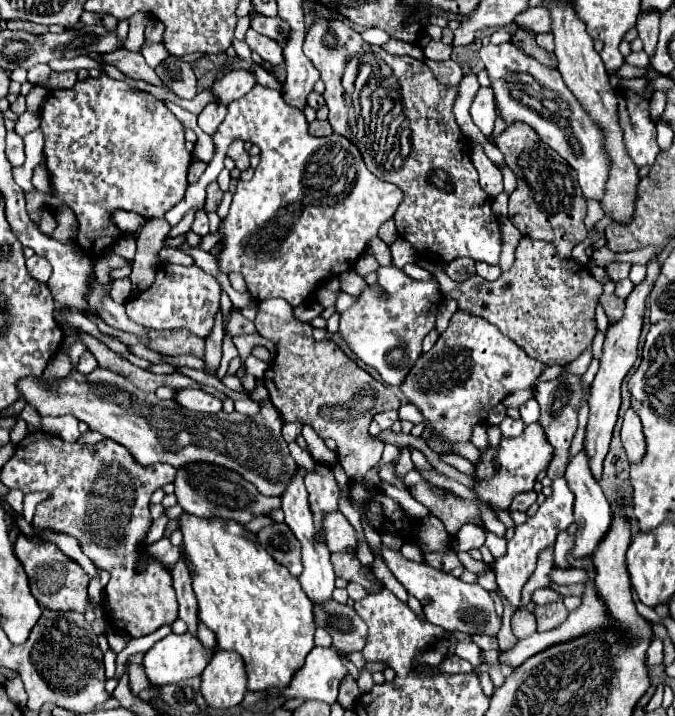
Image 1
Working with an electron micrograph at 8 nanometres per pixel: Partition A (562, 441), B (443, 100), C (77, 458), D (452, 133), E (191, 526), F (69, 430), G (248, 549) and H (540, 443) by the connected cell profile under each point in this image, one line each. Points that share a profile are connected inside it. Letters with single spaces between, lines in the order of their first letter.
A
B D
C
E G
F
H

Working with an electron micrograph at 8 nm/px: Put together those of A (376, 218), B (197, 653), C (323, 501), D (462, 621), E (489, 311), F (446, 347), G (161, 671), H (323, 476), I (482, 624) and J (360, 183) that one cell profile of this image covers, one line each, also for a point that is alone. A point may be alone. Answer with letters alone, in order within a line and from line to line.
A J
B G
C H
D I
E
F

